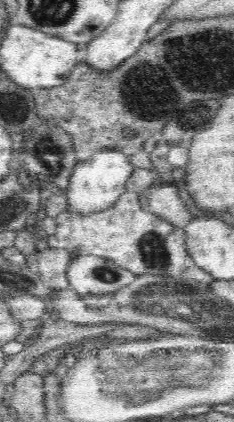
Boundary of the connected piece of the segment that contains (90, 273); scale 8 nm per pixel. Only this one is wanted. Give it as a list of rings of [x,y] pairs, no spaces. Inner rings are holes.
[[[85,255],[73,257],[71,265],[69,265],[67,269],[67,278],[70,288],[80,296],[86,296],[115,293],[119,289],[133,283],[136,276],[131,273],[131,271],[117,266],[113,260],[93,255]]]

